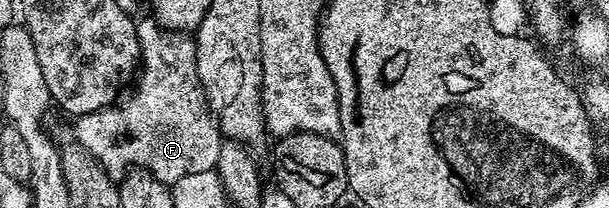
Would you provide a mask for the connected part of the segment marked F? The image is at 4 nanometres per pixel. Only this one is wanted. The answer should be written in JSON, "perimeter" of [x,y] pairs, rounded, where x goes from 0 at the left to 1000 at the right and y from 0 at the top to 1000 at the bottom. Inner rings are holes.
{"perimeter":[[[246,77],[225,111],[225,144],[233,226],[230,351],[223,375],[227,438],[209,490],[200,481],[130,563],[122,587],[120,659],[182,846],[192,841],[192,817],[235,813],[266,880],[284,894],[302,846],[353,813],[368,649],[358,620],[358,577],[351,563],[338,471],[338,428],[328,385],[320,188],[305,154],[273,144]]]}

